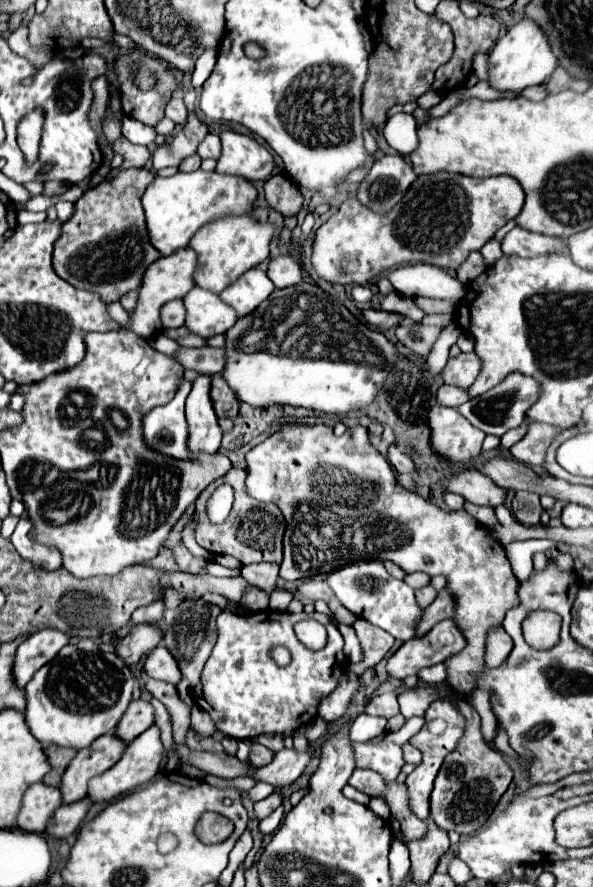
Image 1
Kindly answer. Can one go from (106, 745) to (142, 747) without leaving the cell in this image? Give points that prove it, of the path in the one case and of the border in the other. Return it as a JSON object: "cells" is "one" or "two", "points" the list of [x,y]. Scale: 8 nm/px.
{"cells":"two","points":[[86,797],[88,781],[95,776],[103,775],[115,766],[121,759],[126,745]]}

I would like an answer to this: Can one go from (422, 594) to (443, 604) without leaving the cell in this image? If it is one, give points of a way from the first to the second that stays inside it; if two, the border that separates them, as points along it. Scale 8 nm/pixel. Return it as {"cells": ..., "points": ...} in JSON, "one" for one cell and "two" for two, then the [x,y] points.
{"cells":"two","points":[[424,611],[425,608],[427,608],[427,606],[430,606],[433,603],[433,600],[435,600],[438,593]]}

